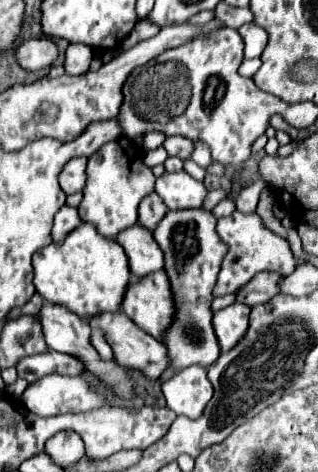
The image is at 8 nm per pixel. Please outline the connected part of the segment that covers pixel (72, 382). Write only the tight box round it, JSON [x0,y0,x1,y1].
[21,374,105,416]

